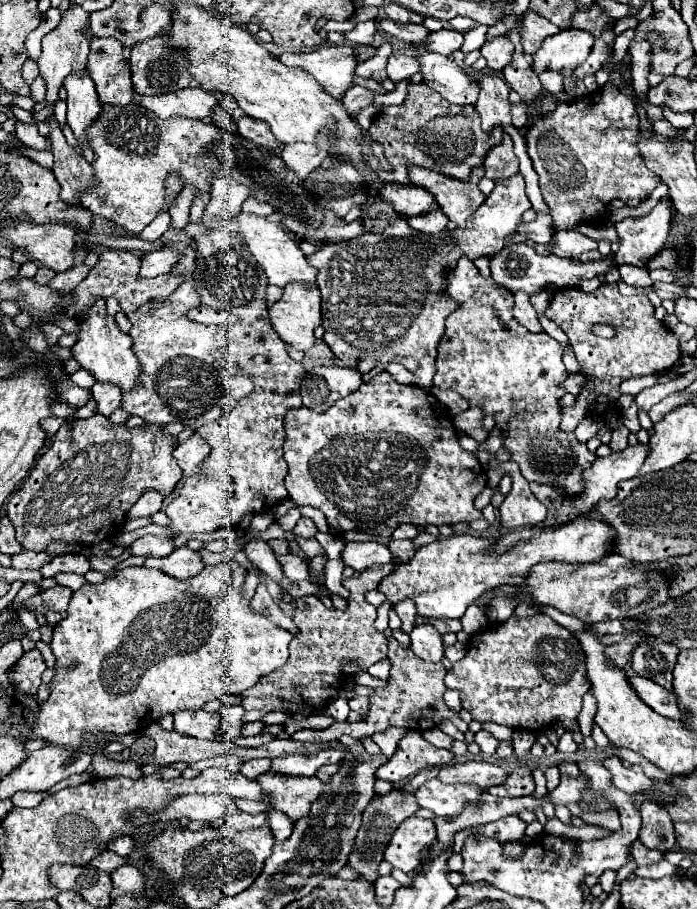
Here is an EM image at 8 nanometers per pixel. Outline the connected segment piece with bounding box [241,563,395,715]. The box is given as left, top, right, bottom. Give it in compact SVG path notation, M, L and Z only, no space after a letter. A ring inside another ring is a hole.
M393 563L387 565L371 565L361 573L359 577L347 577L347 591L351 593L349 605L345 611L327 609L317 595L305 595L305 597L283 597L283 601L291 603L295 607L293 621L299 625L299 635L291 641L291 655L287 663L261 677L257 685L247 689L243 695L243 707L247 711L261 709L265 713L271 711L287 711L291 715L303 713L303 715L317 715L321 713L331 699L339 695L341 683L343 683L343 663L355 661L361 669L371 667L373 663L387 657L387 637L379 633L373 627L373 621L377 617L377 609L365 601L363 593L369 589L375 589L379 581L393 569Z

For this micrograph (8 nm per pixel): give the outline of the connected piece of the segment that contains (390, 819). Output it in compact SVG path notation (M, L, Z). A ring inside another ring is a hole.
M395 787L391 793L381 795L377 801L371 801L371 803L369 803L369 807L367 807L365 813L363 813L363 823L361 823L359 833L357 833L353 853L349 855L349 863L361 873L363 879L367 879L367 881L371 881L371 883L377 879L377 865L379 865L381 859L383 859L383 849L385 849L385 845L389 843L389 837L391 837L393 831L399 827L399 823L405 821L407 817L411 817L417 809L419 809L419 807L417 807L417 803L413 801L413 795L401 793L401 789L397 789L397 787Z

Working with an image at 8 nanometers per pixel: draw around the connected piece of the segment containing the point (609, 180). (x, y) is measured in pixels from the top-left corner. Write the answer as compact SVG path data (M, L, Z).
M609 83L571 103L555 101L555 111L529 119L523 135L555 229L571 229L579 223L603 223L611 199L637 205L661 183L661 177L645 167L637 155L637 145L633 145L633 137L637 137L633 101L617 93Z

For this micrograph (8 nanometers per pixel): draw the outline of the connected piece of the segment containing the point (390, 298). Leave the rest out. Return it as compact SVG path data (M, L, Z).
M515 173L507 179L495 181L495 189L475 213L477 221L471 223L467 229L453 231L443 229L441 233L435 235L423 233L421 237L413 237L409 241L385 241L373 237L371 233L365 233L357 239L329 243L321 247L317 253L307 255L307 263L317 269L317 285L323 299L321 301L325 327L323 341L329 345L335 357L339 357L347 367L367 373L377 363L387 365L391 361L397 361L415 373L419 385L429 387L435 373L437 345L445 331L445 319L457 307L457 301L441 297L443 273L451 269L461 255L467 255L473 261L477 257L497 253L505 245L505 239L511 233L515 233L527 209L531 209L531 203L525 193L525 179L521 173Z

